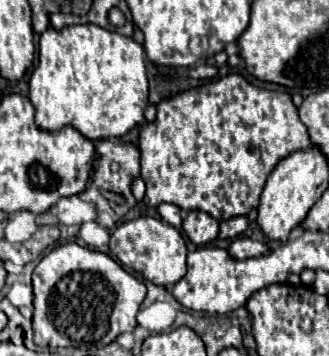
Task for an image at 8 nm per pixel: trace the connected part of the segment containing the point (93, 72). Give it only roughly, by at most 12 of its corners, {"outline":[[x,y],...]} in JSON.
{"outline":[[96,24],[48,28],[36,124],[90,140],[144,122],[144,46]]}

